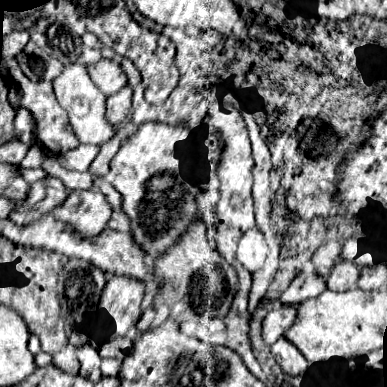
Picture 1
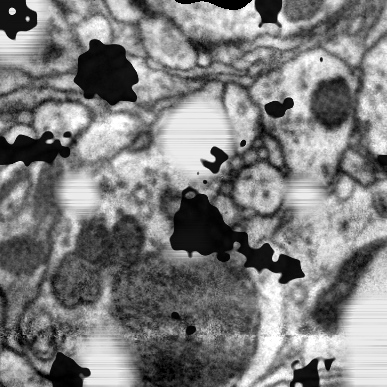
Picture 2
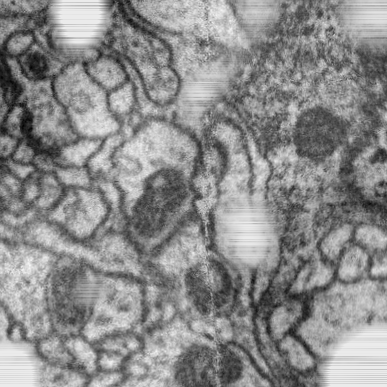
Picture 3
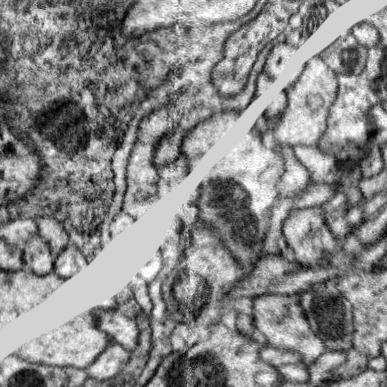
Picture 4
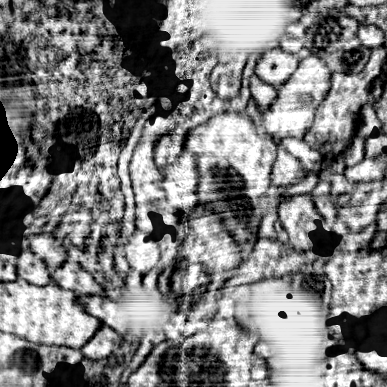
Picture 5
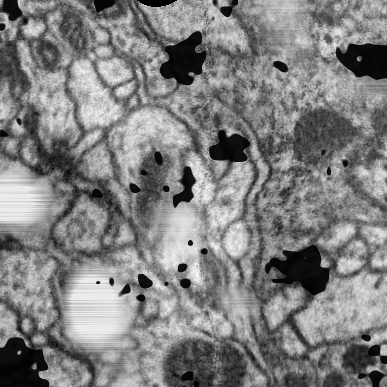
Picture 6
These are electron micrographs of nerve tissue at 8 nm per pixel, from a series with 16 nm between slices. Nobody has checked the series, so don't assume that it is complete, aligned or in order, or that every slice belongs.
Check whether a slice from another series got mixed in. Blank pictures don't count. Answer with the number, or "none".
2

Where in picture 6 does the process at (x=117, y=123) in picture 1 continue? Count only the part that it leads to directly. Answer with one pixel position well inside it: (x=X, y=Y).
(x=123, y=91)

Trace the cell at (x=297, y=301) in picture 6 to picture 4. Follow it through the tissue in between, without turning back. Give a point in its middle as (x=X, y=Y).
(x=120, y=328)

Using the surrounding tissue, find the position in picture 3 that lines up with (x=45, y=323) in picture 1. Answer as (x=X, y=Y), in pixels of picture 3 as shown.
(x=30, y=314)

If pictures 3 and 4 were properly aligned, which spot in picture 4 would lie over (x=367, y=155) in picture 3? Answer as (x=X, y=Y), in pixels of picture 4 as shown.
(x=22, y=151)

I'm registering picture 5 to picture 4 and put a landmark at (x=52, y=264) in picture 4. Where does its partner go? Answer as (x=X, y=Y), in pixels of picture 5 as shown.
(x=49, y=277)

